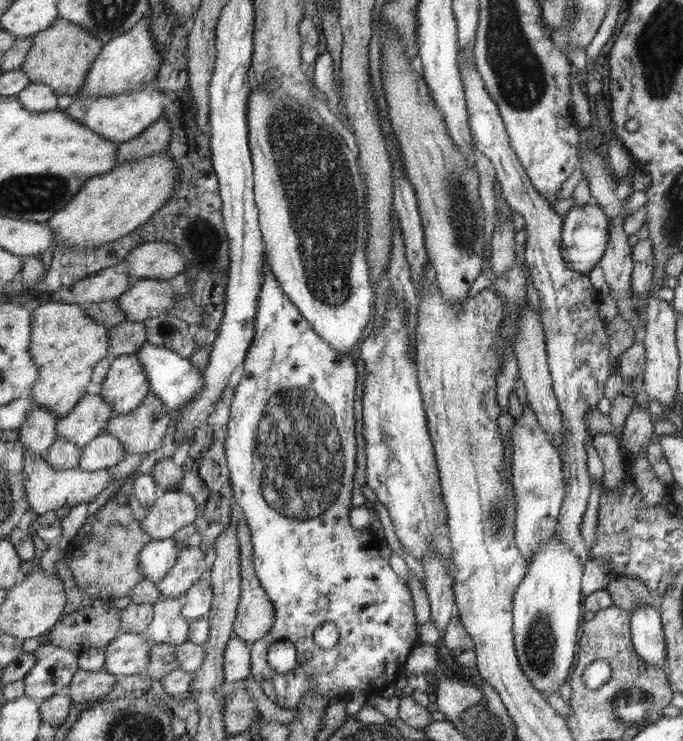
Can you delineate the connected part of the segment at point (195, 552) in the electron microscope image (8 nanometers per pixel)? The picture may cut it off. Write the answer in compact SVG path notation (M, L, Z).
M200 547L184 548L177 554L176 564L157 584L165 599L179 599L204 574L205 552Z

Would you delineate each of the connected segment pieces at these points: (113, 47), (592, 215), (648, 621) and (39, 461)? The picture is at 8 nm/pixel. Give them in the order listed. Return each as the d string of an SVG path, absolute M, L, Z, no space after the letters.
M148 12L148 13L147 13L147 15L146 15L146 18L145 18L145 19L141 19L141 20L140 20L140 22L138 22L138 23L136 23L136 24L135 24L135 25L134 25L134 26L133 26L133 27L132 27L132 28L131 28L131 29L130 29L130 30L129 30L129 31L126 31L126 32L125 32L125 34L124 34L124 35L120 35L120 36L117 36L117 38L116 38L116 39L112 39L112 40L110 40L110 41L108 41L108 42L107 42L107 43L105 43L105 44L104 44L104 48L103 48L103 50L102 50L102 52L101 52L101 54L100 54L100 55L98 55L98 56L97 56L97 60L96 60L96 61L95 61L95 62L94 62L94 63L93 63L93 64L92 64L92 68L90 68L90 72L88 72L88 78L86 78L86 84L84 84L84 87L82 87L82 88L81 88L81 90L80 90L80 91L78 91L78 92L77 92L77 96L74 96L74 97L73 97L73 96L70 96L70 95L68 95L68 94L66 94L66 95L62 95L62 102L64 102L64 104L62 104L62 108L66 108L66 106L70 106L70 102L72 102L72 100L74 100L74 99L75 99L75 97L78 97L78 96L114 96L114 95L118 95L118 94L122 94L122 93L126 93L126 92L136 92L136 91L137 91L137 90L140 90L140 89L141 89L141 88L142 88L142 87L143 87L143 86L145 86L145 85L146 85L146 84L149 84L149 83L150 83L150 82L151 82L151 81L153 81L153 80L154 80L154 79L155 79L155 78L156 78L156 76L157 76L157 74L156 74L156 72L158 72L158 68L160 68L160 62L162 62L162 59L161 59L161 58L160 58L160 57L158 57L158 53L156 53L156 52L157 52L157 51L156 51L156 47L155 47L155 46L154 46L154 41L152 41L152 37L151 37L151 32L150 32L150 21L149 21L149 15L150 15L150 13L151 13L151 12Z
M591 202L587 205L575 205L564 216L564 228L561 235L561 248L570 269L587 275L601 264L602 256L608 251L608 235L613 217Z
M638 606L631 618L632 642L636 652L652 668L666 666L666 641L661 614L652 606Z
M29 450L25 451L24 456L26 498L34 517L45 512L55 512L62 507L72 508L80 503L92 502L111 480L111 472L108 473L108 468L94 472L86 472L79 467L56 469L45 457L33 456Z

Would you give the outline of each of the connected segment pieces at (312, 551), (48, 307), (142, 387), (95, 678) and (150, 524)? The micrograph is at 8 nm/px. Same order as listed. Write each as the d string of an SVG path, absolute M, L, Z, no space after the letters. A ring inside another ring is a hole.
M268 259L264 262L265 282L262 283L260 302L257 306L256 334L253 336L253 344L249 348L248 358L244 362L244 371L235 389L235 396L230 406L230 418L227 424L227 437L225 440L225 457L229 468L229 479L233 488L233 500L238 503L244 512L244 518L251 530L251 543L253 544L253 567L255 575L266 592L268 601L274 605L276 622L270 633L265 638L254 642L251 646L251 672L252 677L260 685L264 694L272 702L284 708L297 708L301 698L307 692L315 692L320 696L326 696L330 702L337 699L346 700L354 691L361 690L365 696L383 696L383 692L396 685L398 672L408 660L412 648L418 644L418 624L414 620L412 610L412 598L408 586L394 574L388 560L384 560L376 548L379 538L372 538L370 529L358 530L349 521L350 506L352 506L352 488L354 488L354 468L356 468L356 422L354 422L354 400L356 400L356 386L358 386L357 363L350 356L338 352L329 341L325 341L303 317L297 305L282 292L277 277L268 265ZM330 622L338 628L338 643L332 649L324 650L314 643L314 630L322 624ZM289 641L294 644L298 652L298 664L288 674L276 674L270 668L266 656L272 644Z
M62 300L46 302L32 312L32 357L40 375L29 397L35 406L48 409L64 418L86 396L86 386L93 376L93 368L110 354L111 328L96 324L80 304L66 304Z
M135 355L116 357L108 375L101 382L100 397L114 414L122 415L138 409L150 392L148 373Z
M79 669L69 686L69 696L74 703L90 703L106 699L116 685L115 676L105 671L89 672Z
M165 490L158 494L157 501L152 506L146 508L145 518L140 524L154 540L164 540L172 538L176 531L184 528L184 526L193 524L196 517L197 506L192 496L181 490L172 492Z

